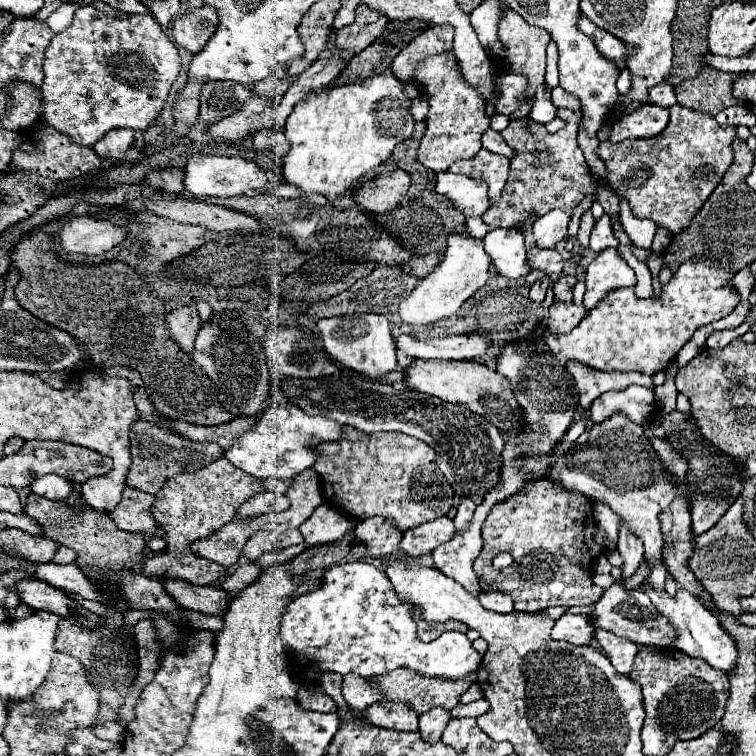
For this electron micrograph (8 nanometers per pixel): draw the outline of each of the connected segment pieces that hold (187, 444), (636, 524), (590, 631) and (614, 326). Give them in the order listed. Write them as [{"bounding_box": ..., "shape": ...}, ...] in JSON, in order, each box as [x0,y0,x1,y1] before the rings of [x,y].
[{"bounding_box":[125,418,223,494],"shape":[[[139,418],[135,420],[135,424],[131,424],[129,434],[131,434],[131,468],[125,484],[149,494],[157,494],[167,478],[181,472],[195,472],[223,456],[223,448],[215,442],[191,442],[189,438],[181,438],[181,434],[171,432],[167,428],[167,418],[161,418],[157,422],[147,422]]]},{"bounding_box":[547,414,683,590],"shape":[[[613,414],[601,424],[595,424],[595,434],[609,438],[607,450],[587,446],[571,450],[555,460],[547,478],[557,484],[563,484],[571,492],[581,492],[587,498],[595,498],[599,502],[609,504],[611,510],[617,512],[635,530],[637,536],[641,536],[645,544],[645,558],[651,562],[651,572],[647,580],[657,590],[663,590],[667,570],[659,560],[663,548],[659,516],[679,494],[683,494],[683,490],[677,488],[677,482],[671,472],[663,468],[663,462],[655,454],[643,428],[635,426],[629,418],[623,418],[623,414]]]},{"bounding_box":[551,614,595,646],"shape":[[[565,614],[557,620],[551,636],[575,646],[587,646],[595,636],[595,626],[591,626],[587,614]]]},{"bounding_box":[549,256,741,376],"shape":[[[709,256],[689,258],[687,262],[683,262],[679,266],[679,270],[673,274],[673,278],[661,288],[659,298],[657,298],[657,294],[653,294],[651,298],[645,298],[645,300],[637,298],[635,286],[611,290],[595,308],[587,311],[583,322],[575,330],[567,332],[565,336],[551,334],[549,346],[557,358],[565,358],[565,356],[577,358],[579,362],[585,362],[597,370],[607,370],[607,372],[609,370],[635,370],[635,372],[643,372],[647,376],[651,376],[655,372],[663,372],[665,368],[669,368],[669,364],[673,362],[677,352],[691,340],[693,332],[699,326],[725,318],[741,302],[739,292],[731,284],[733,276],[735,276],[735,272],[729,266],[721,268],[719,262],[715,262]]]}]

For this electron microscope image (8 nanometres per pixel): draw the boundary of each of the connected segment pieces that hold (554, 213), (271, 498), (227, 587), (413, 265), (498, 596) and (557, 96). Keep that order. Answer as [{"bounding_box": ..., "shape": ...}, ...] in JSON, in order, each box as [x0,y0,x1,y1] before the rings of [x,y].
[{"bounding_box":[533,210,571,248],"shape":[[[551,210],[541,216],[533,226],[533,236],[537,246],[541,248],[555,248],[561,240],[567,240],[567,226],[571,216],[563,210]]]},{"bounding_box":[237,492,289,518],"shape":[[[259,492],[253,498],[249,498],[247,502],[243,502],[237,510],[237,516],[241,518],[251,518],[251,516],[259,516],[265,512],[281,512],[289,508],[289,500],[287,496],[277,496],[273,492]]]},{"bounding_box":[219,564,261,596],"shape":[[[257,564],[237,566],[237,568],[219,584],[219,588],[225,590],[225,592],[229,592],[229,594],[233,594],[233,596],[237,596],[245,586],[249,586],[249,584],[253,584],[253,582],[257,580],[259,572],[261,572],[261,568],[259,568]]]},{"bounding_box":[409,254,441,276],"shape":[[[415,254],[411,256],[409,260],[409,268],[411,268],[411,274],[415,276],[427,276],[441,260],[441,254]]]},{"bounding_box":[479,592,513,614],"shape":[[[487,592],[487,594],[479,594],[479,600],[481,600],[483,608],[487,608],[487,610],[501,612],[501,614],[513,612],[513,602],[511,602],[511,596],[507,592]]]},{"bounding_box":[553,86,581,110],"shape":[[[557,86],[555,90],[553,90],[553,104],[557,106],[557,108],[571,108],[571,110],[581,110],[581,104],[579,104],[579,98],[575,98],[573,94],[569,94],[569,92],[565,92],[561,86]]]}]

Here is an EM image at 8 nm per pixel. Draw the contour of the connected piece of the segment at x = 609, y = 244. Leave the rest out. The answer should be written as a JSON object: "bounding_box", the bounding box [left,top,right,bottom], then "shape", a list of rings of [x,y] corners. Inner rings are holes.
{"bounding_box":[589,214,619,252],"shape":[[[603,214],[599,220],[595,220],[595,226],[591,230],[591,238],[589,238],[589,248],[593,252],[601,252],[605,248],[617,248],[619,240],[613,236],[613,228],[611,228],[611,220],[607,214]]]}

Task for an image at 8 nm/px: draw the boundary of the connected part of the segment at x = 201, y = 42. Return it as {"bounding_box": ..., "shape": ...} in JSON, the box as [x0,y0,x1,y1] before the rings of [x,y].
{"bounding_box":[173,6,217,54],"shape":[[[201,6],[191,12],[185,12],[175,20],[173,40],[191,54],[197,54],[205,48],[215,30],[217,30],[217,10],[213,6]]]}

